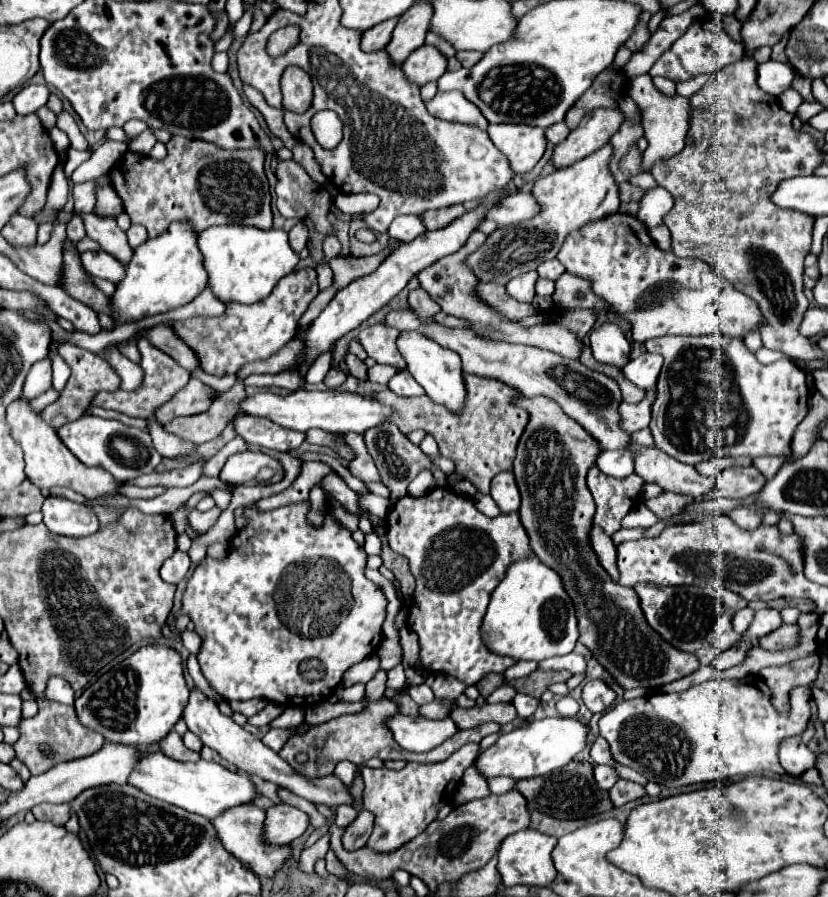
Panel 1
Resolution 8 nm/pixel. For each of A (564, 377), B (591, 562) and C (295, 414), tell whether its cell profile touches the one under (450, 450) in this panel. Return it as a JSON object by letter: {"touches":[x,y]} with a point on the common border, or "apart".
{"A":{"touches":[496,379]},"B":{"touches":[524,428]},"C":{"touches":[385,404]}}

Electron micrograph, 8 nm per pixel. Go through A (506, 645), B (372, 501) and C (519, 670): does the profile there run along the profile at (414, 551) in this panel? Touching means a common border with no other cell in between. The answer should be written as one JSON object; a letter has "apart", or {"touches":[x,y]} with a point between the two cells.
{"A":{"touches":[486,608]},"B":{"touches":[389,511]},"C":{"touches":[508,666]}}

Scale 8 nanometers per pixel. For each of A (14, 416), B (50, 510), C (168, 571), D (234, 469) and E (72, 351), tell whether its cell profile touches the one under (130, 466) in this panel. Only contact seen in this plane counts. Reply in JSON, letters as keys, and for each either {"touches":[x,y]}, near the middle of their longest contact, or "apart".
{"A":{"touches":[84,463]},"B":"apart","C":"apart","D":"apart","E":{"touches":[71,421]}}

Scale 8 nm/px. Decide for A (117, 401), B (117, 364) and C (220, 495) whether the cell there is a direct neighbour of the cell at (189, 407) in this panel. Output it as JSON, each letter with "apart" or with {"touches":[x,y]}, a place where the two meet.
{"A":{"touches":[170,398]},"B":"apart","C":"apart"}

